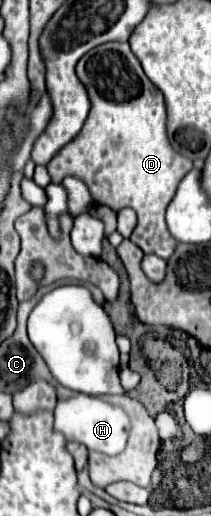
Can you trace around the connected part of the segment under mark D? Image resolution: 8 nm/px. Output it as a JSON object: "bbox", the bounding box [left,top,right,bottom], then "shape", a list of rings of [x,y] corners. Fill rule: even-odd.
{"bbox":[45,43,193,259],"shape":[[[103,43],[93,47],[79,59],[77,77],[87,89],[91,109],[77,137],[59,149],[45,165],[51,183],[61,183],[63,177],[73,175],[89,187],[97,205],[107,205],[113,211],[123,207],[135,209],[137,227],[131,233],[131,241],[137,243],[143,253],[169,259],[177,241],[165,225],[165,209],[193,163],[169,145],[161,91],[147,79],[127,43]]]}

